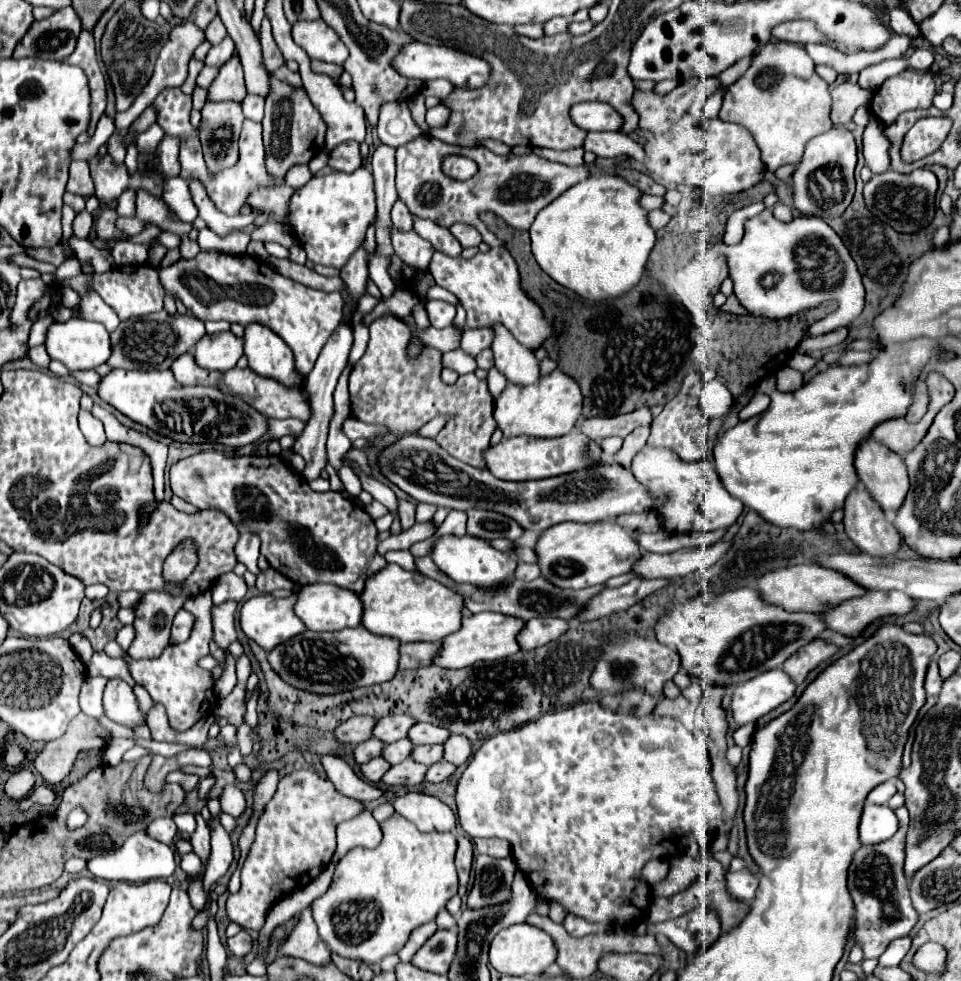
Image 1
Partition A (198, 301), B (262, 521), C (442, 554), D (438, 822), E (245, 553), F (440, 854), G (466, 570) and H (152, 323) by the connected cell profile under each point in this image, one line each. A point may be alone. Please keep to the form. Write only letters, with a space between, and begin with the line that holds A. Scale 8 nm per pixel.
A
B
C G
D
E
F
H

